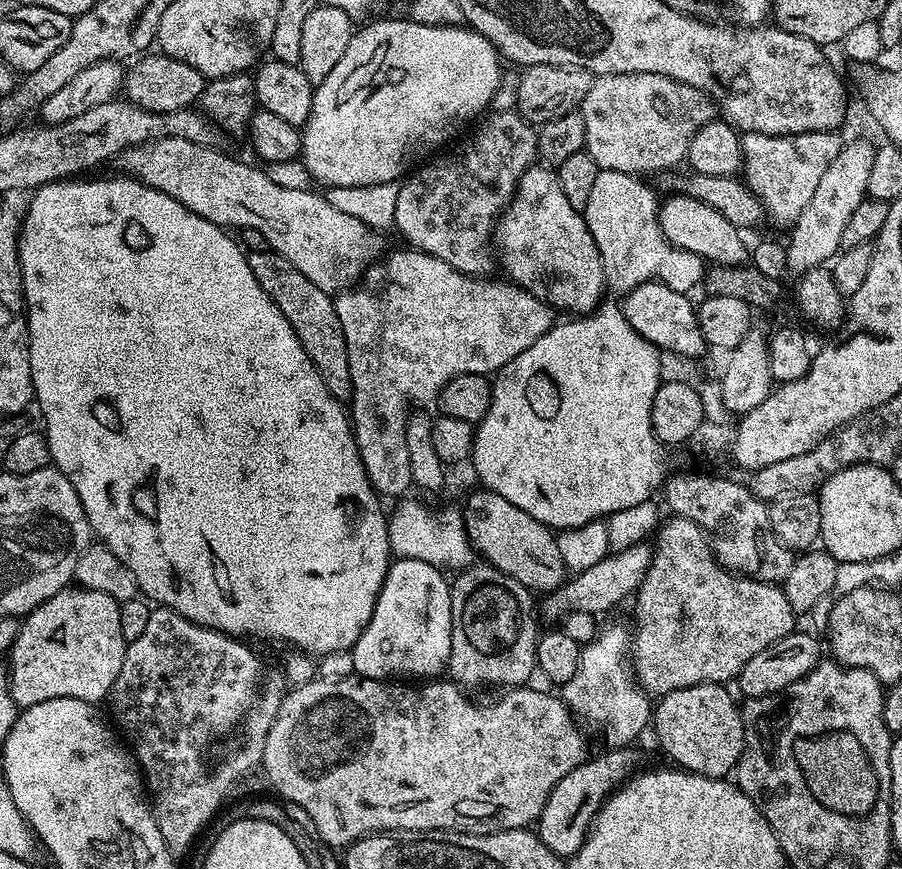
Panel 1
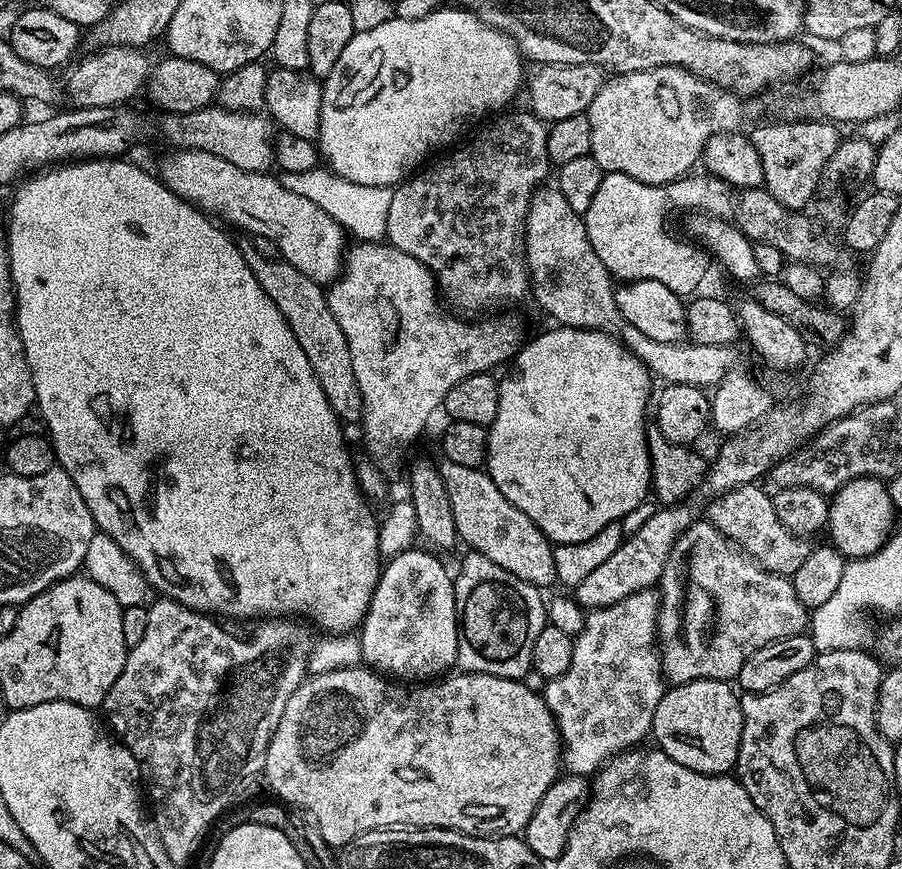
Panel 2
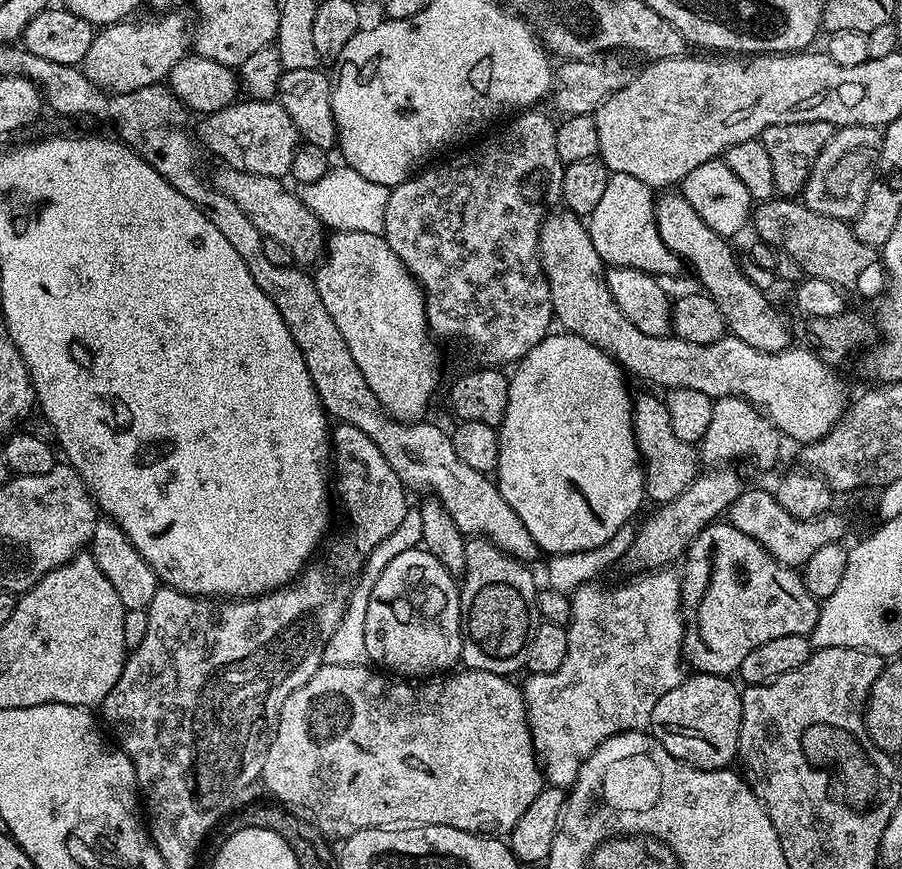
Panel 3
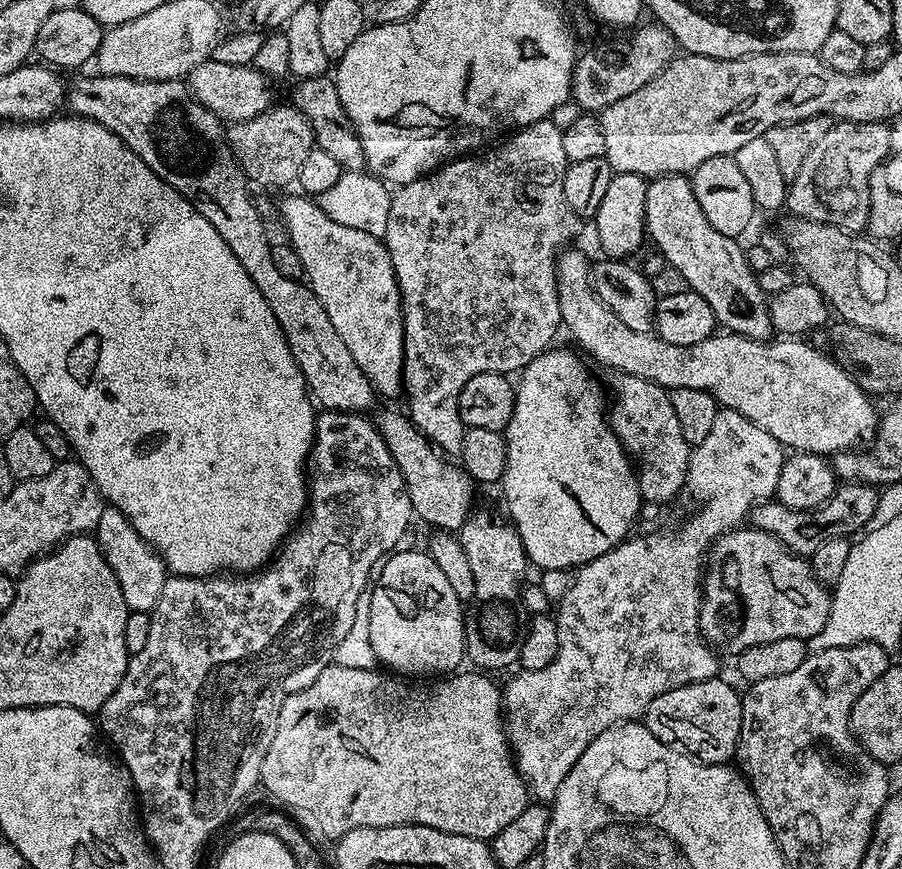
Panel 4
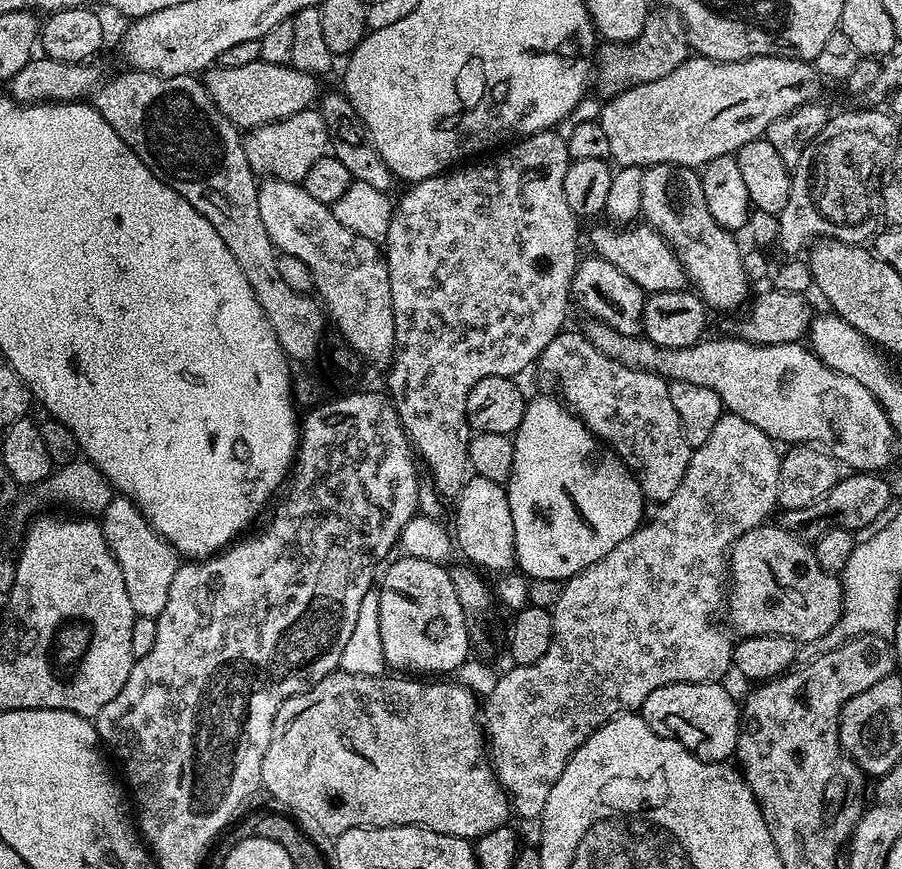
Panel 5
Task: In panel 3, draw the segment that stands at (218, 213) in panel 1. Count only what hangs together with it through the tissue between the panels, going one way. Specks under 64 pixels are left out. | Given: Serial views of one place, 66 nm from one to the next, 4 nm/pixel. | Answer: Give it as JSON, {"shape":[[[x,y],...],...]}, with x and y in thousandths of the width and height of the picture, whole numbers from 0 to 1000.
{"shape":[[[252,191],[237,206],[238,215],[248,221],[273,246],[282,260],[286,260],[288,270],[313,278],[322,288],[325,300],[333,306],[349,305],[356,298],[361,285],[361,264],[353,250],[334,232],[327,220],[318,221],[312,208],[305,203],[287,203],[276,198],[266,198]]]}

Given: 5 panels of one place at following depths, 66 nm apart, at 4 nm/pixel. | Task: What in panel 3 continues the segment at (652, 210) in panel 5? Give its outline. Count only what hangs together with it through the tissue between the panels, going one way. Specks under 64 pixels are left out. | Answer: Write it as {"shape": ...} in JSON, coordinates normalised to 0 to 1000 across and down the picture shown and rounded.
{"shape":[[[741,219],[726,231],[727,258],[734,278],[751,291],[764,308],[772,312],[775,330],[800,357],[806,381],[817,387],[827,398],[836,398],[841,405],[866,405],[875,399],[874,377],[855,350],[853,337],[840,334],[831,320],[827,320],[822,300],[816,300],[806,275],[794,268],[774,249],[765,232],[753,220]]]}

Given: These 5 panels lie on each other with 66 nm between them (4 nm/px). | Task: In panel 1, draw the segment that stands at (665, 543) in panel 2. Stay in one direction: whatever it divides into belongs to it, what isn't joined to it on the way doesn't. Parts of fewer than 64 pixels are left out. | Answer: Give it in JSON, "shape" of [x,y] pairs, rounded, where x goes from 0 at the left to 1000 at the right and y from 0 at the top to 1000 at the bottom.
{"shape":[[[722,625],[704,626],[688,635],[675,634],[665,647],[660,648],[652,656],[631,662],[621,675],[606,682],[598,692],[596,704],[600,710],[608,713],[624,715],[636,703],[664,710],[665,704],[674,704],[683,700],[692,689],[700,687],[710,677],[712,665],[723,646],[725,634]]]}

